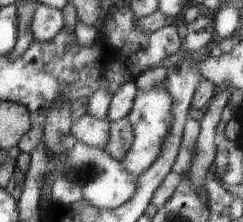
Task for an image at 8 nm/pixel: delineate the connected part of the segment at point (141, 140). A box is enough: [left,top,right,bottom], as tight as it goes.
[120,83,172,175]

